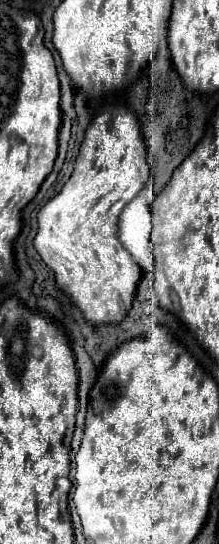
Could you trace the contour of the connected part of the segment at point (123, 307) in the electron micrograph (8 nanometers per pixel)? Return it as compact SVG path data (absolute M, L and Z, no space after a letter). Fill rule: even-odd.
M105 103L85 131L85 139L81 143L79 155L75 159L75 169L69 181L63 185L59 195L53 197L39 211L37 217L39 229L33 241L37 253L53 269L57 285L71 297L75 305L79 305L85 319L95 325L119 323L127 315L137 291L137 283L141 279L141 267L133 261L131 253L121 245L117 237L117 219L123 207L131 199L135 199L149 181L151 165L147 157L147 143L137 115L125 103Z

